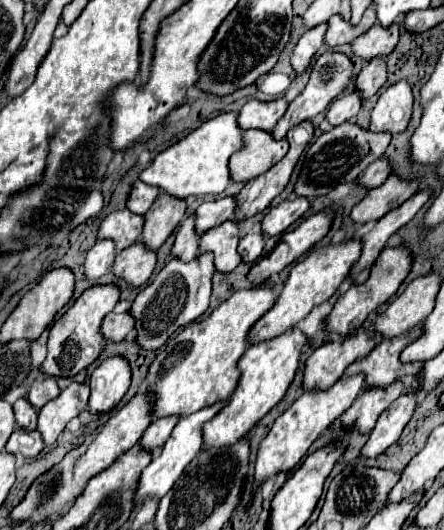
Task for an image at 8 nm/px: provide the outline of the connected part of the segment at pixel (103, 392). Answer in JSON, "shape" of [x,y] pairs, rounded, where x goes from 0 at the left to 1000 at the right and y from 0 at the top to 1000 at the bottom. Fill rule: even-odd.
{"shape":[[[277,670],[236,677],[209,700],[200,723],[205,723],[200,775],[205,779],[250,775],[291,734],[291,723],[295,723],[291,677]]]}

